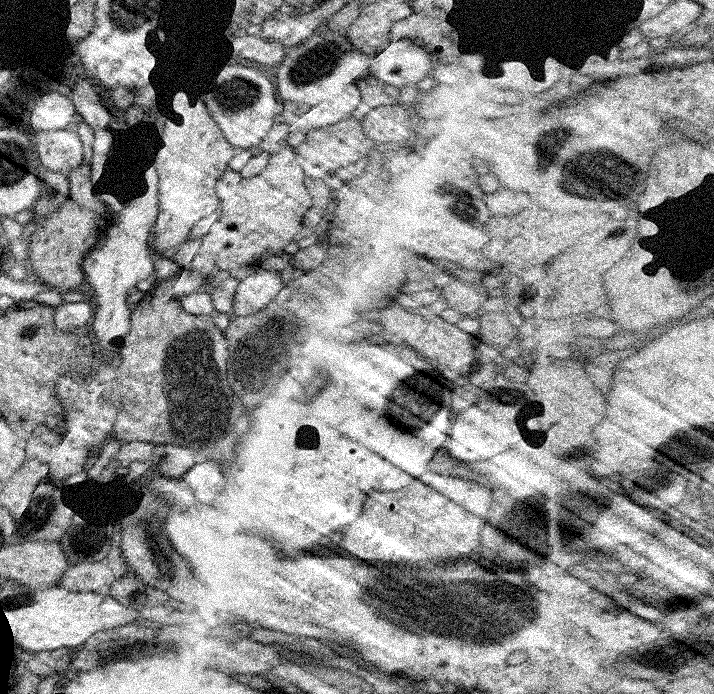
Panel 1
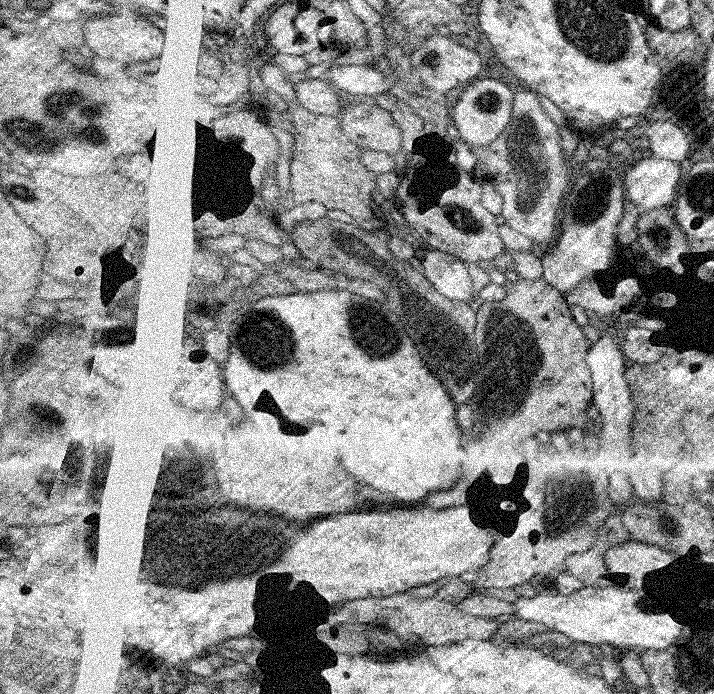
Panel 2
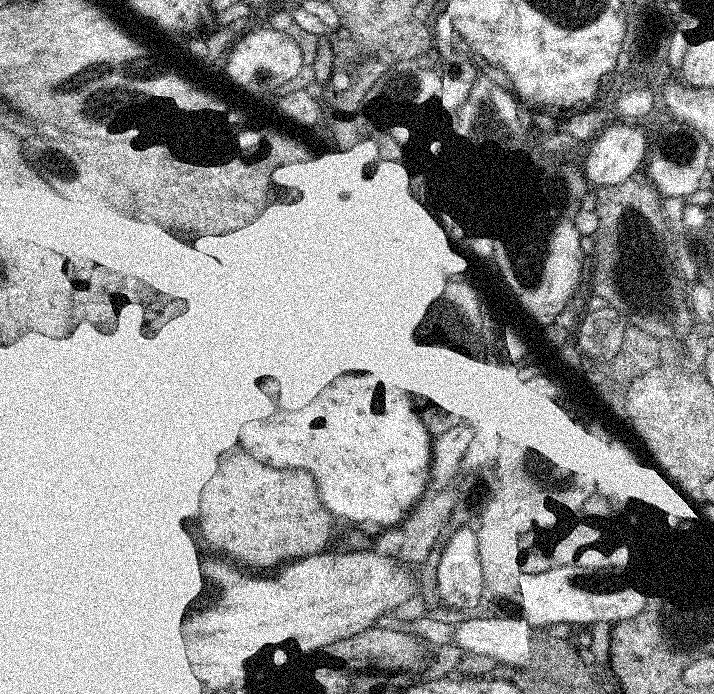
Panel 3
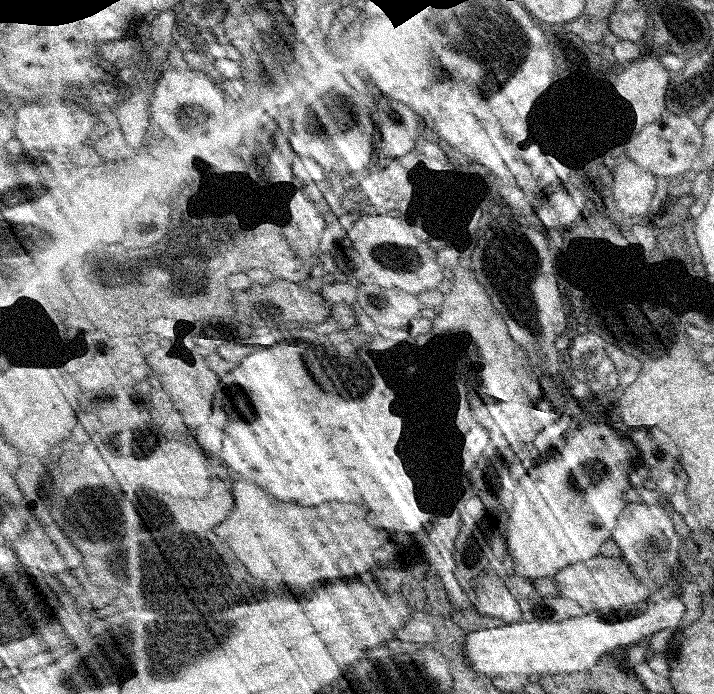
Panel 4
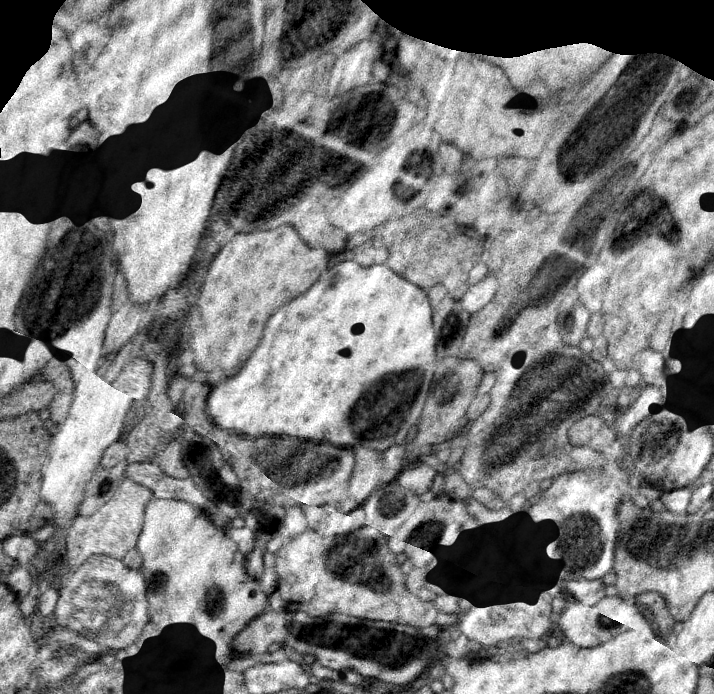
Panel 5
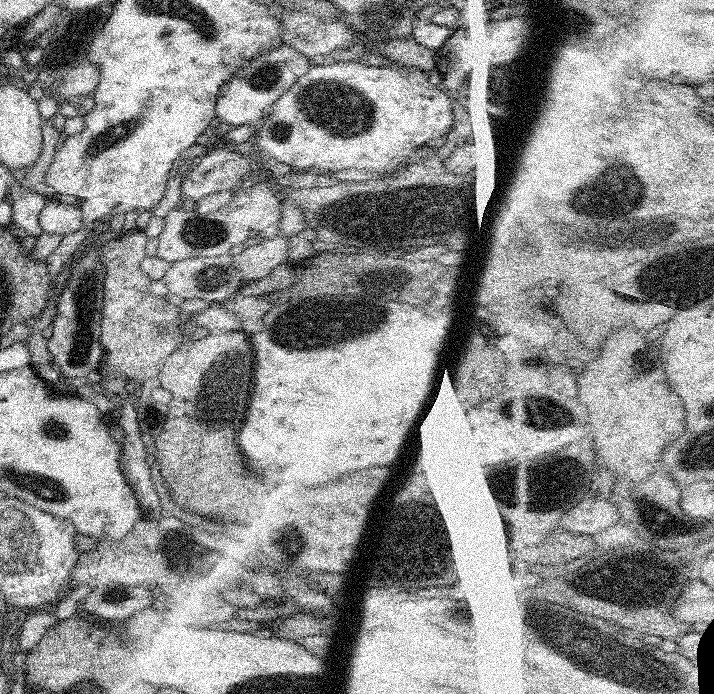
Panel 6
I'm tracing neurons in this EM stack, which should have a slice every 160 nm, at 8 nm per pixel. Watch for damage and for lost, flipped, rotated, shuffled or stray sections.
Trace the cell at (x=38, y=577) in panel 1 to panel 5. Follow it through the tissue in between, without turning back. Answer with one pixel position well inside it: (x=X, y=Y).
(x=113, y=532)

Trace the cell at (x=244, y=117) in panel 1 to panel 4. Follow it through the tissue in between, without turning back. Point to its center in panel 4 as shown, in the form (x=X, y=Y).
(x=400, y=127)

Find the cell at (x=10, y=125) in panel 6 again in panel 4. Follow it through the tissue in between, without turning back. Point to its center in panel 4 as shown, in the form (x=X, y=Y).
(x=641, y=91)

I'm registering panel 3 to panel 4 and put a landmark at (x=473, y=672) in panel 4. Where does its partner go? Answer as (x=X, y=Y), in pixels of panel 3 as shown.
(x=422, y=663)

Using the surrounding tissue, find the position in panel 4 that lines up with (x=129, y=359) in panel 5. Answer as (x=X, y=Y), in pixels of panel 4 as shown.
(x=418, y=607)

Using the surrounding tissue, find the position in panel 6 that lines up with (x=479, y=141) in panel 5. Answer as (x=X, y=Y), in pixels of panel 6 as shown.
(x=593, y=368)

